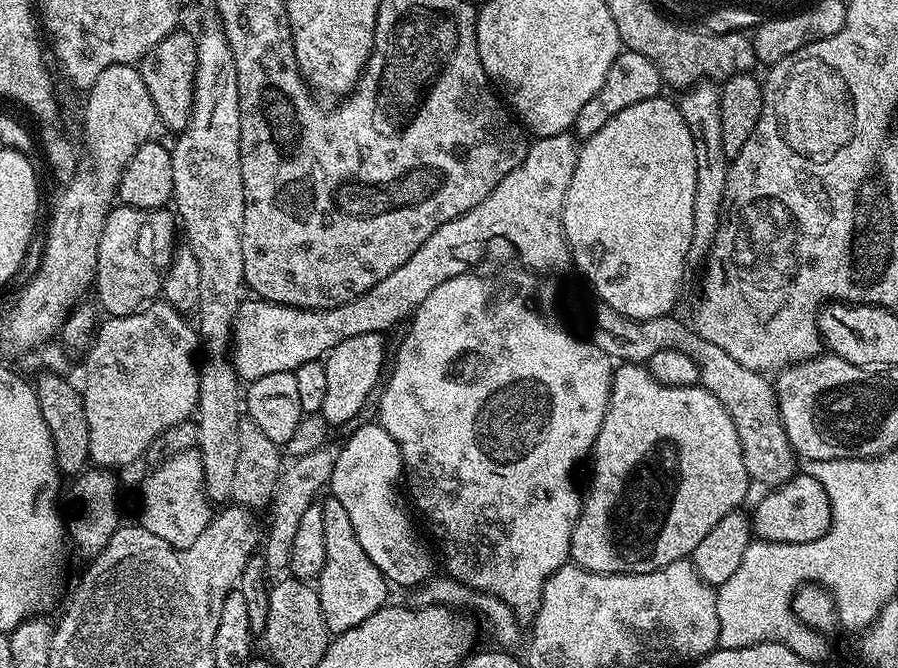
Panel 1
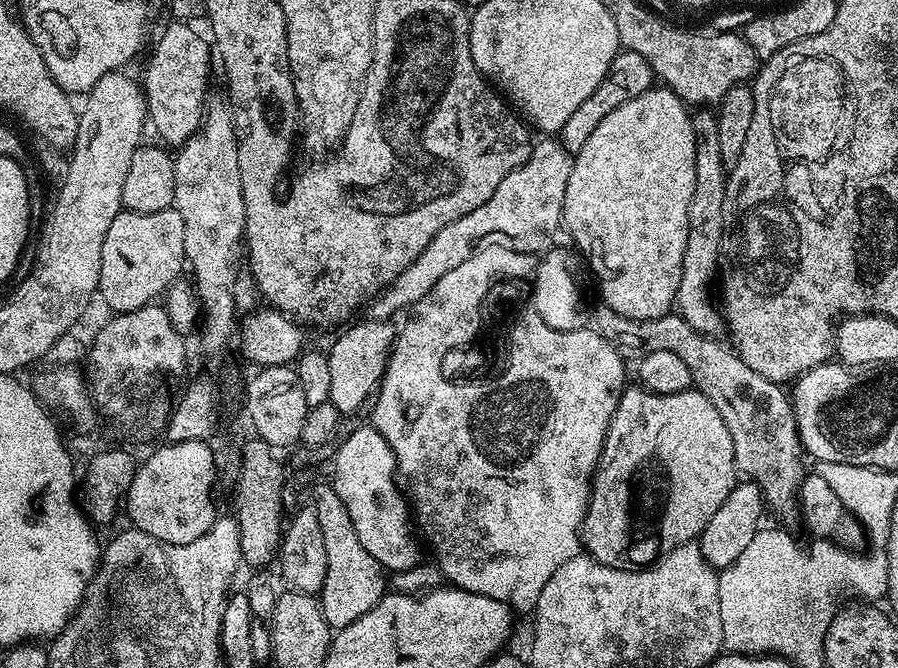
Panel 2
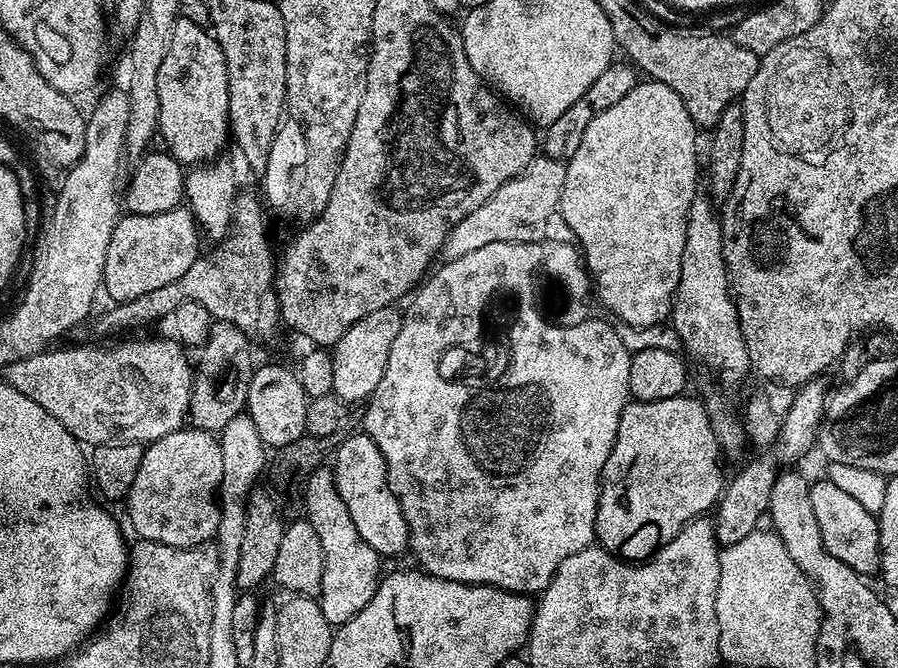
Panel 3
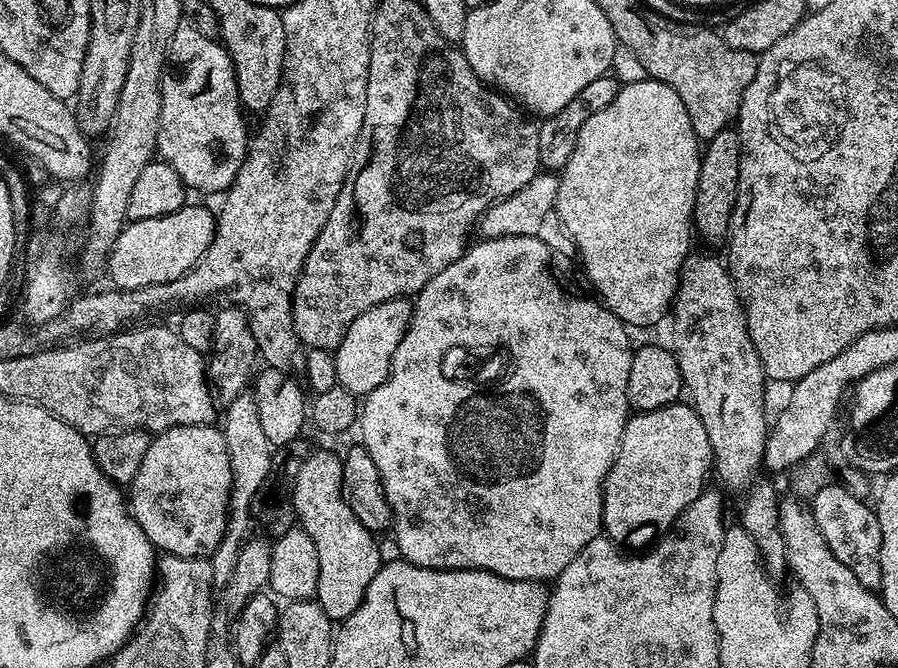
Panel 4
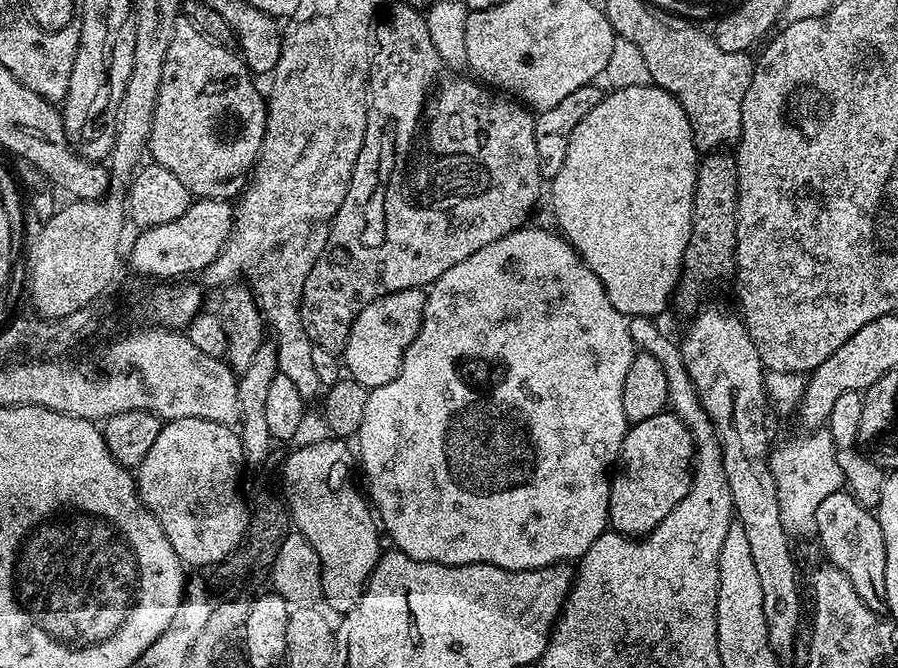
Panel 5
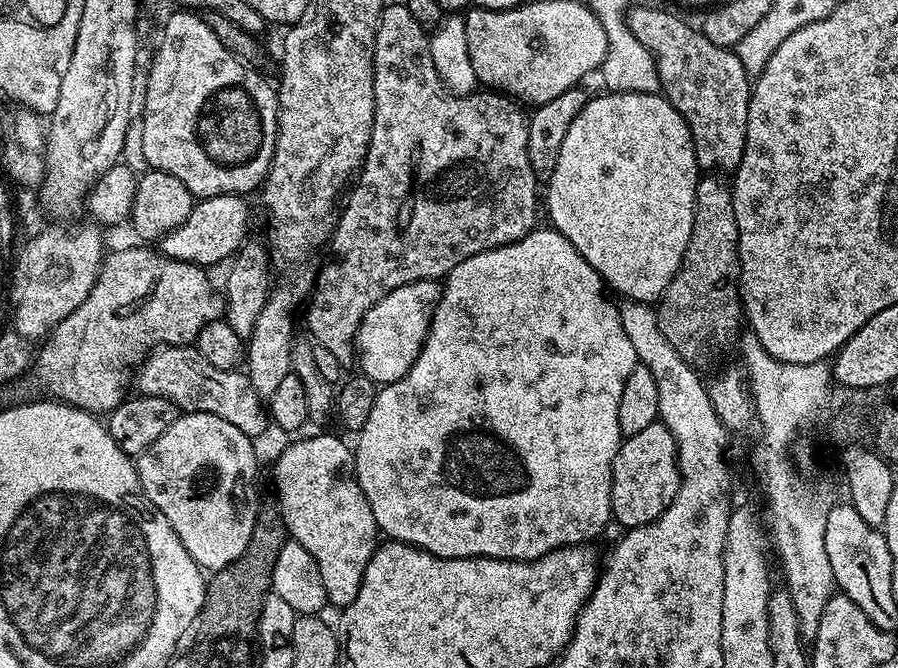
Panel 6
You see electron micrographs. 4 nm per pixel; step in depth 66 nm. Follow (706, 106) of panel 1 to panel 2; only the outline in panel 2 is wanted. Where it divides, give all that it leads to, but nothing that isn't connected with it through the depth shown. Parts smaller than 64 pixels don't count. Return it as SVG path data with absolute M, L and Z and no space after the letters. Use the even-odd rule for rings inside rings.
M696 110L691 113L696 131L696 153L694 154L694 198L690 198L690 218L686 234L686 254L682 254L682 282L678 282L675 307L679 316L694 330L711 338L719 337L726 325L721 309L714 299L714 281L718 276L720 247L722 246L722 202L726 194L728 172L722 162L718 147L718 122L716 112Z

